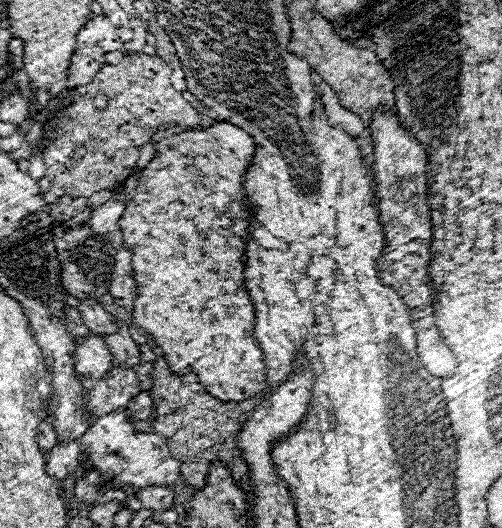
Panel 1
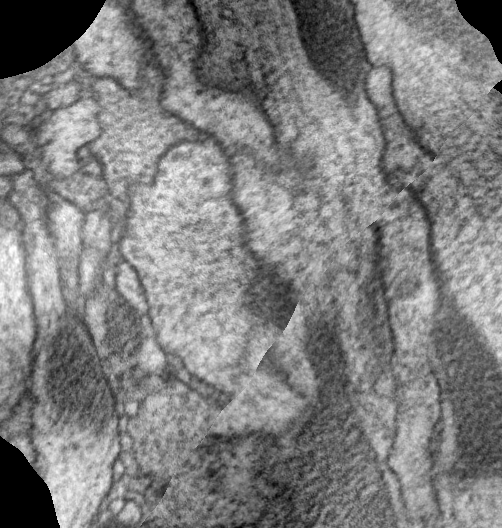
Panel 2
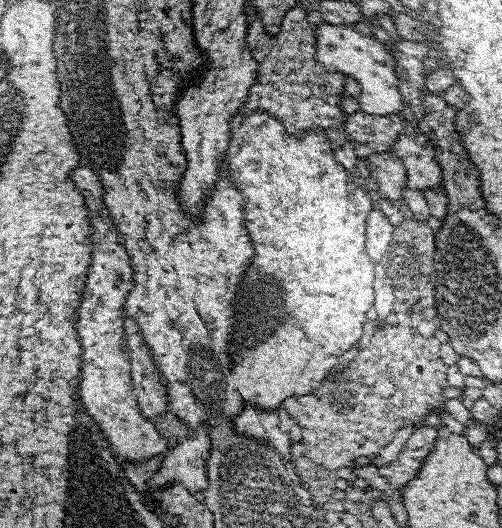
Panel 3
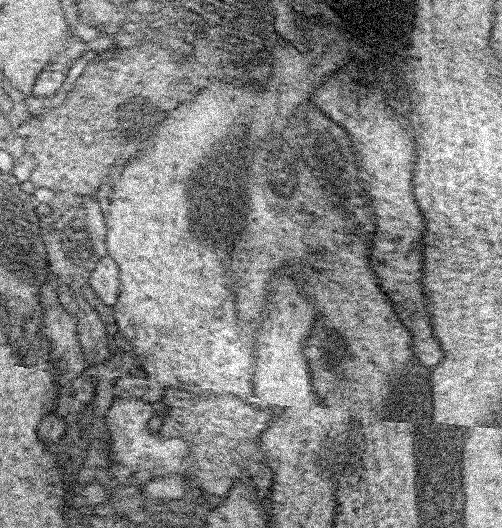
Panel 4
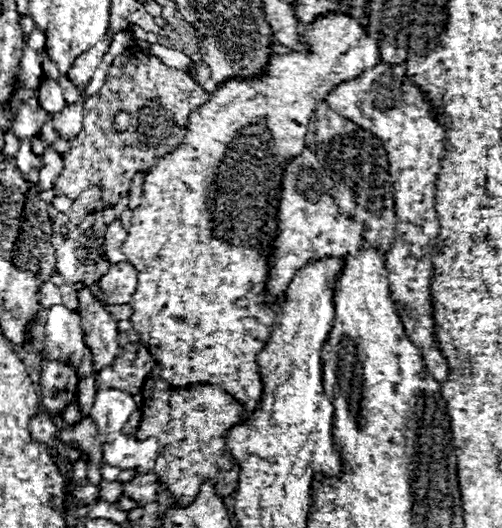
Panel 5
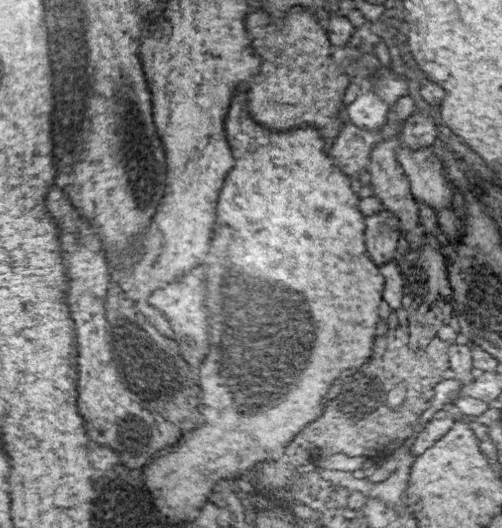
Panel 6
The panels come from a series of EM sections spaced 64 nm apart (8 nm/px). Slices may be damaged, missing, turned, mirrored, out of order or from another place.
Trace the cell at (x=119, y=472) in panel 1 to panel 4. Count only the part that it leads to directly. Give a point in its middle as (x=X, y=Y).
(x=141, y=451)

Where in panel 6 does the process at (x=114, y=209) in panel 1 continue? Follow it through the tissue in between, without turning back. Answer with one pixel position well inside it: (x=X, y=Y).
(x=392, y=292)

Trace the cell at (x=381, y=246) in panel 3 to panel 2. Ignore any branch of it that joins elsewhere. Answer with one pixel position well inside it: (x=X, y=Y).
(x=128, y=283)

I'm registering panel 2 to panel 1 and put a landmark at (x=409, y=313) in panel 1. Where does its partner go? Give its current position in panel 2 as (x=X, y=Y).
(x=382, y=125)

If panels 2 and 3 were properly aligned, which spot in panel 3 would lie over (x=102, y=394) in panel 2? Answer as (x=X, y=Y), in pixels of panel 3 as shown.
(x=445, y=298)

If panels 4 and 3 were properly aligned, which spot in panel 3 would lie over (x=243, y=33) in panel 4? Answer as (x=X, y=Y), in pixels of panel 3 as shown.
(x=247, y=508)

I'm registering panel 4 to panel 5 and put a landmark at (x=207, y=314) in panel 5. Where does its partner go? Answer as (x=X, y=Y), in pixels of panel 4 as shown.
(x=187, y=326)

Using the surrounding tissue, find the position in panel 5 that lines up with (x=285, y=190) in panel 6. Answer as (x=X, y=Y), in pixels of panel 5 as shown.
(x=203, y=334)

